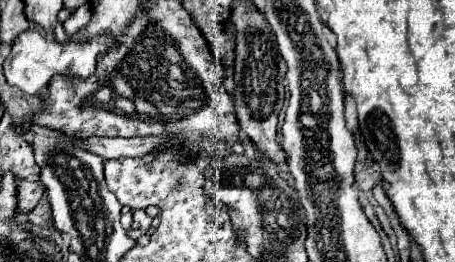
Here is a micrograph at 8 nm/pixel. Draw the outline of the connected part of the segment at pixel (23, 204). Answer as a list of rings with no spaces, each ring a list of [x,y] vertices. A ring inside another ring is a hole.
[[[18,181],[18,209],[22,209],[22,215],[30,213],[40,197],[44,197],[44,187],[38,181]]]

